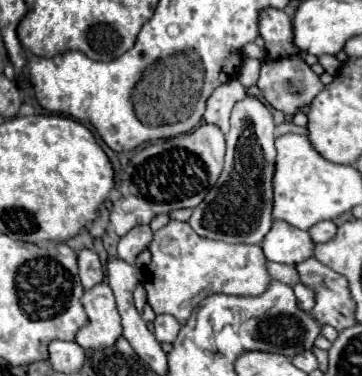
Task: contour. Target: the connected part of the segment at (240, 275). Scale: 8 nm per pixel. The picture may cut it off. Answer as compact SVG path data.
M170 221L162 229L154 233L154 239L150 243L151 262L144 273L144 289L148 293L148 303L154 309L156 315L170 313L174 315L182 325L192 313L192 307L198 305L204 297L214 293L224 295L260 295L266 291L268 283L272 281L266 271L266 257L260 249L260 245L230 245L224 241L212 241L198 237L188 223L182 221Z

